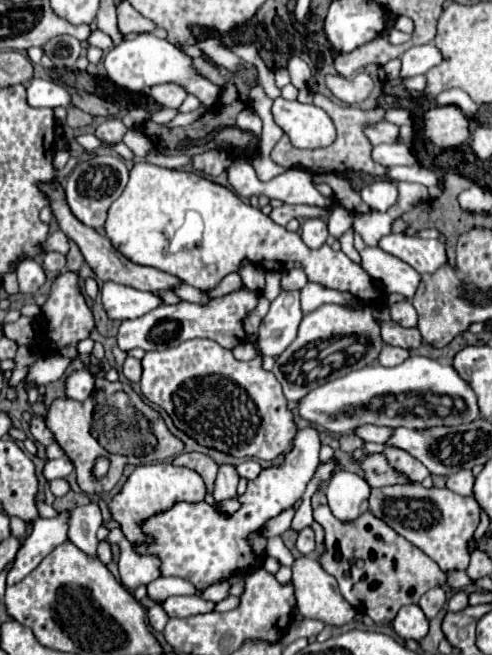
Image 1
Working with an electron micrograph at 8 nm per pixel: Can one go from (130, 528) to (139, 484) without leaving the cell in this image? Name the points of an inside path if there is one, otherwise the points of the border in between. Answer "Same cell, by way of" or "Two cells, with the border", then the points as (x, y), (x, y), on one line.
Same cell, by way of (131, 506)

